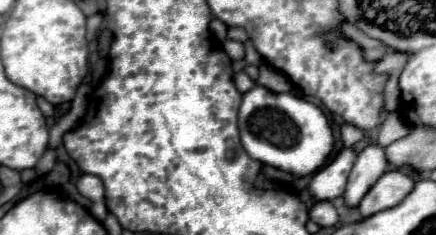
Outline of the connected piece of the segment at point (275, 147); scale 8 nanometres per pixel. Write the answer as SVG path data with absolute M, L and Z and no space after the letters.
M254 85L242 95L238 127L240 143L252 159L286 171L296 179L316 173L334 151L330 121L318 105L290 93L274 93L262 85Z

